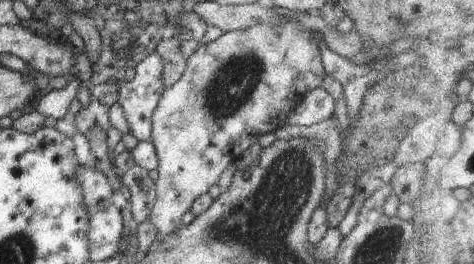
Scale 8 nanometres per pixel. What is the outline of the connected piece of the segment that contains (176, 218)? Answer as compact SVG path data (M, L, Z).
M286 20L284 24L280 26L274 25L256 25L253 27L243 28L240 30L228 31L223 33L215 41L199 45L196 51L190 55L186 60L186 65L180 80L177 80L176 84L165 88L154 112L151 116L151 137L150 142L154 145L157 157L158 157L158 179L155 182L156 198L151 210L149 220L156 228L158 233L153 243L161 241L165 236L177 231L181 223L181 218L191 209L192 203L201 197L204 193L208 193L208 189L213 184L218 183L220 174L228 168L228 165L236 160L245 150L248 150L249 146L258 144L259 137L262 134L268 134L274 130L283 131L286 127L285 120L288 118L288 114L296 108L296 105L303 99L303 96L311 90L318 88L322 85L322 80L325 77L325 68L321 59L321 53L318 47L311 40L310 27L306 31L298 29L296 24L298 22L293 20Z

